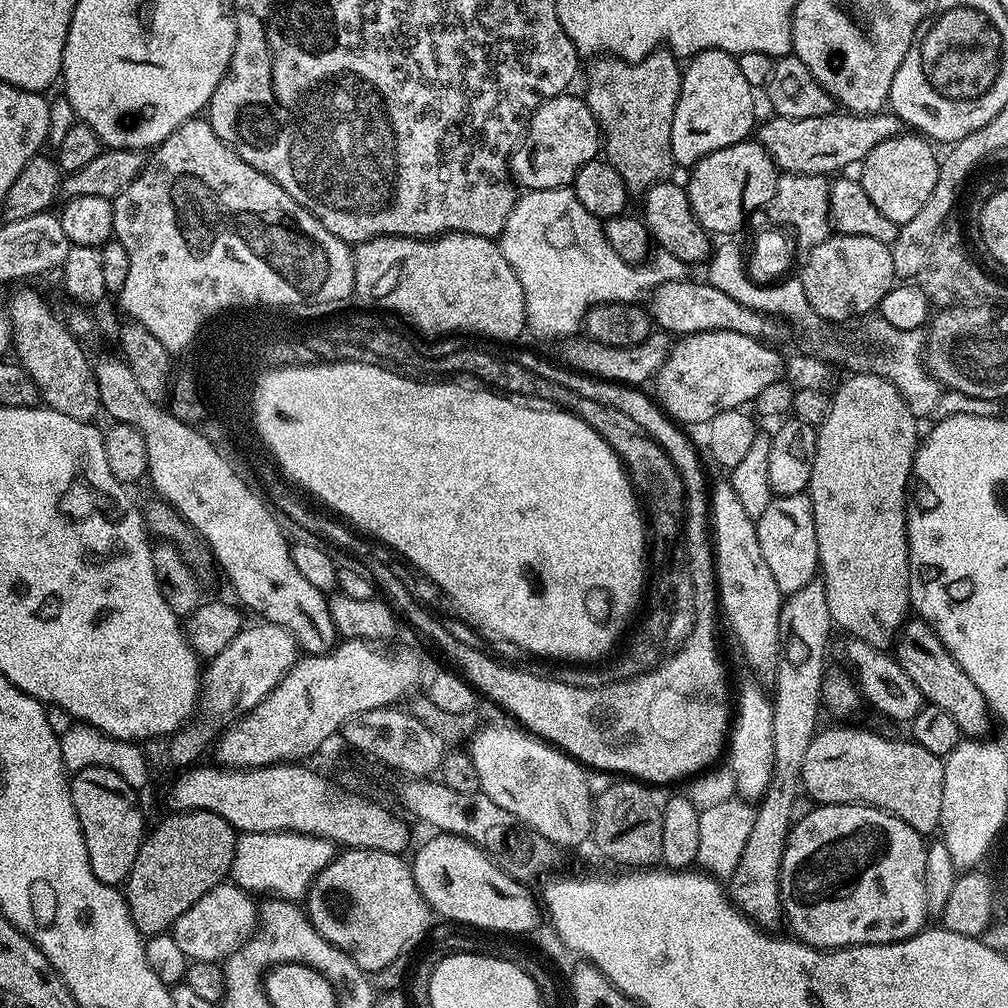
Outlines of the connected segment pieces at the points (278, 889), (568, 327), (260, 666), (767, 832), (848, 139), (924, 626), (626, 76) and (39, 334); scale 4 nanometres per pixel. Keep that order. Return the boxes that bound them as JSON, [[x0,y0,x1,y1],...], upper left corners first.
[[230,832,337,902],[498,186,686,337],[167,623,298,766],[726,579,834,930],[758,110,906,176],[894,618,990,738],[582,50,682,194],[7,286,101,423]]

